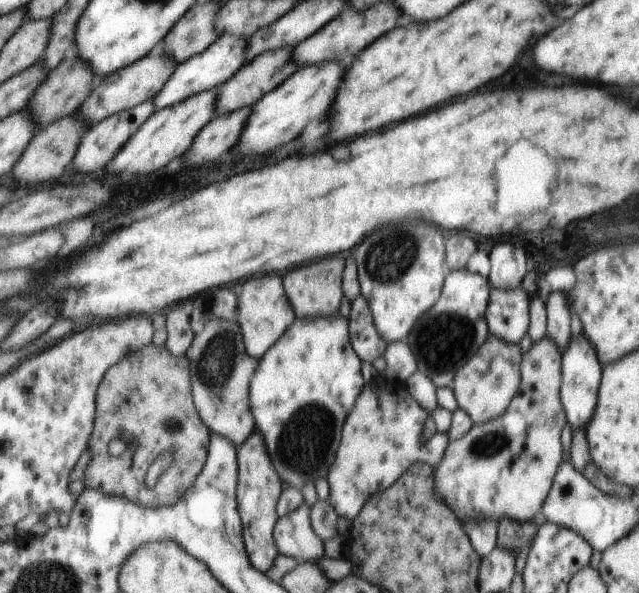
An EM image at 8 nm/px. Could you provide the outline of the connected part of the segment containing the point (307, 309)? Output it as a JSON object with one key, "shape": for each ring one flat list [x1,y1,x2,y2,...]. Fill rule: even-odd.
{"shape":[[325,258,319,262,311,262,307,266,289,270,283,278,285,292,289,296,291,306,297,319,314,319,315,317,330,317,339,312,341,300,343,300,344,290,341,288,345,268,343,258]]}

